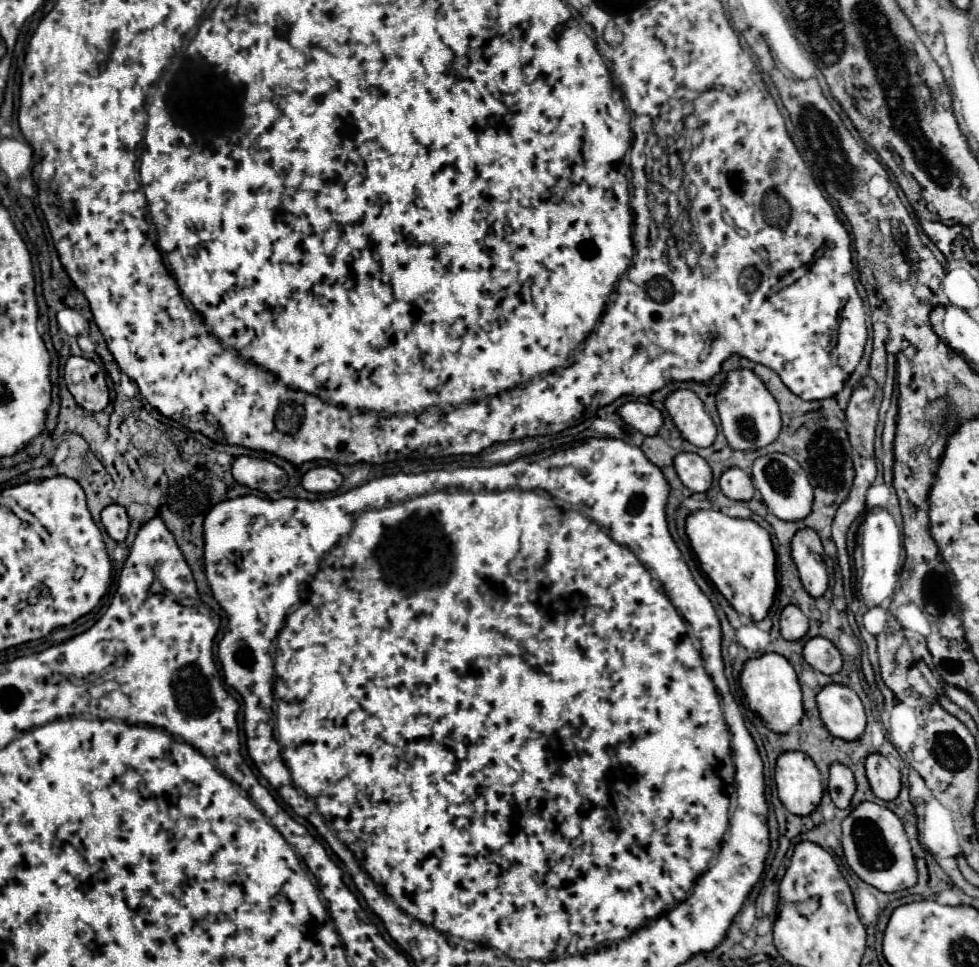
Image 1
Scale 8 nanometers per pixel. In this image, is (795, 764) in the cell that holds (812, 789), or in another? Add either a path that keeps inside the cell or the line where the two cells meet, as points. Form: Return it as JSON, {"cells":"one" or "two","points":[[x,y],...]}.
{"cells":"one","points":[[802,775]]}

